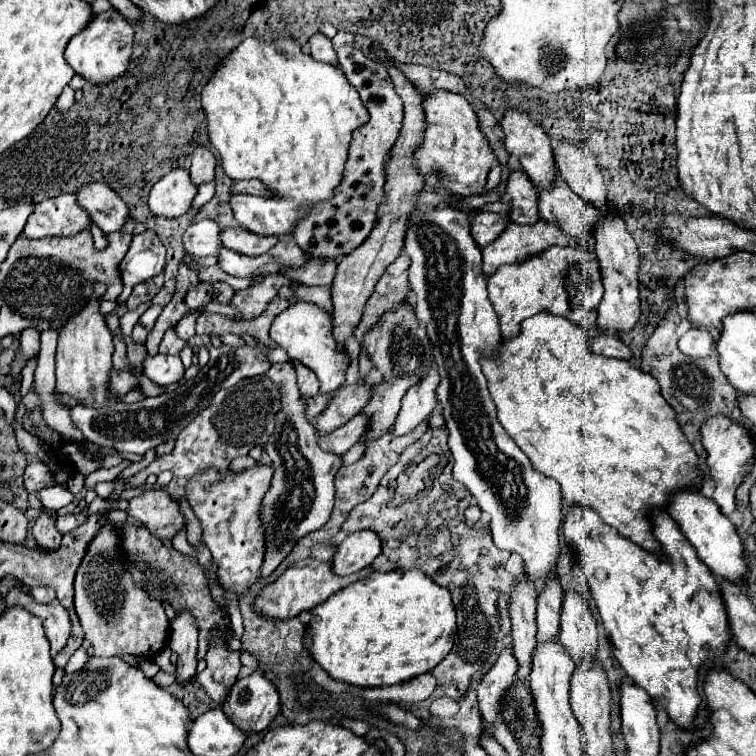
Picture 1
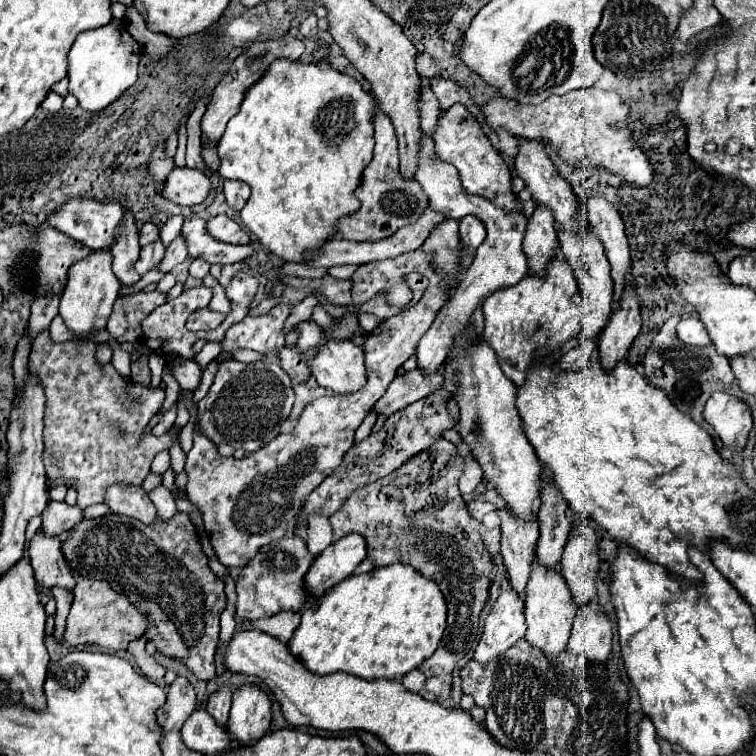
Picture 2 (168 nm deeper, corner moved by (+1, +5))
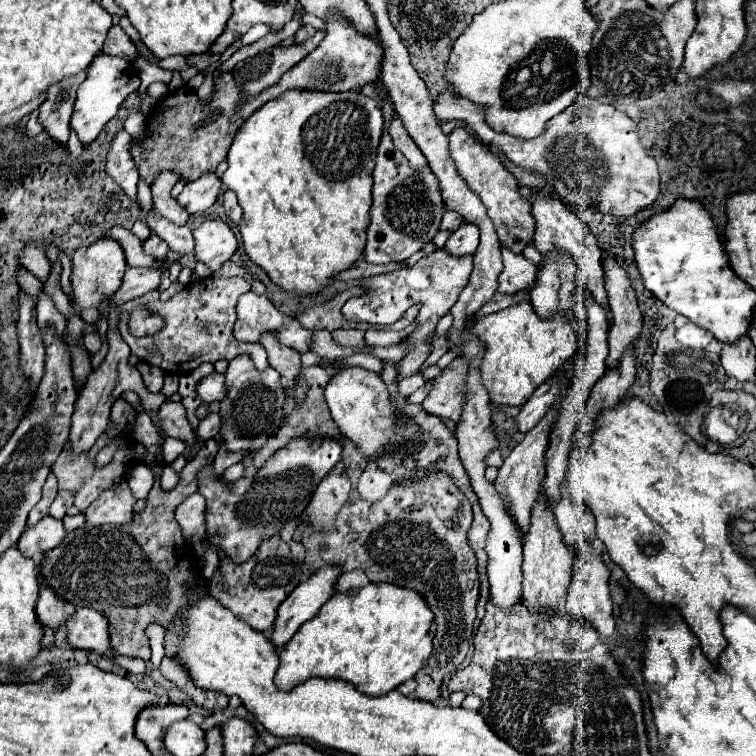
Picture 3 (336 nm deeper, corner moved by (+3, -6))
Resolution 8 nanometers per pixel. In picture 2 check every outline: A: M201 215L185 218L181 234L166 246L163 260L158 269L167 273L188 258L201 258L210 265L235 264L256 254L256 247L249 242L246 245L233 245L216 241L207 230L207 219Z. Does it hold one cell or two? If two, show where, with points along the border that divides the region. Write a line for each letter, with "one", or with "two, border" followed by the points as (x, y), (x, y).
A: two, border (181, 234), (186, 241), (189, 257)

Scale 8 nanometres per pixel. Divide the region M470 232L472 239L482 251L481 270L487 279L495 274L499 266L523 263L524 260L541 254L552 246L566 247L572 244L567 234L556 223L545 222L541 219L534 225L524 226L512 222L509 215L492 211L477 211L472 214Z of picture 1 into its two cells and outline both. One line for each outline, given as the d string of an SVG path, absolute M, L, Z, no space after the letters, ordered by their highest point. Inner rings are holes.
M480 212L472 214L470 232L472 239L480 249L491 244L509 223L509 215L496 212Z
M509 219L509 223L507 223L506 228L500 233L500 236L496 237L491 244L481 249L481 270L487 276L487 279L489 279L492 277L492 274L495 274L499 266L523 263L524 260L541 254L544 250L548 250L552 246L566 247L571 244L572 242L567 234L556 223L545 222L544 219L541 219L534 225L524 226L516 224L516 222L512 222Z

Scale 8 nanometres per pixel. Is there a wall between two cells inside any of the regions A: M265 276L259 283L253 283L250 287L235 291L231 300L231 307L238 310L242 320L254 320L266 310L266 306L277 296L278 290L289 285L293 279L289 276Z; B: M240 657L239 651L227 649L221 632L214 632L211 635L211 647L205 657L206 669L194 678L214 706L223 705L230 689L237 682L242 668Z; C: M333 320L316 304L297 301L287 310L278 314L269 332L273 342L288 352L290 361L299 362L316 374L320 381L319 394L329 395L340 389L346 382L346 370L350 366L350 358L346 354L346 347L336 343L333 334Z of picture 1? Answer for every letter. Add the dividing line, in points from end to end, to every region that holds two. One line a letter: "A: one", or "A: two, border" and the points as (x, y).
A: one
B: one
C: one

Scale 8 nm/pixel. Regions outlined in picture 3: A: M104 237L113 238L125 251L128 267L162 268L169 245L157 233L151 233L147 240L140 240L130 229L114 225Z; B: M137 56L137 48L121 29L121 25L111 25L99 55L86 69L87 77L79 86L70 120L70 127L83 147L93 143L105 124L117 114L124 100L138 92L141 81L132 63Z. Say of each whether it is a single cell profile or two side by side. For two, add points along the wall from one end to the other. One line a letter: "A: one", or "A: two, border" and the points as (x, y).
A: two, border (144, 241), (142, 243), (143, 249), (162, 261)
B: two, border (100, 53), (123, 57), (131, 62)

